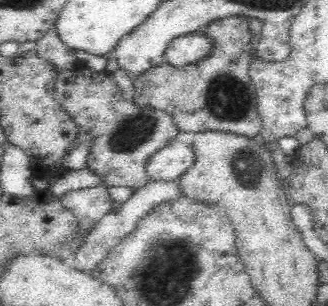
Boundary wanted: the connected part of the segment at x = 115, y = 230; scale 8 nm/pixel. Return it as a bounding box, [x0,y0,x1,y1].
[75,180,183,271]

